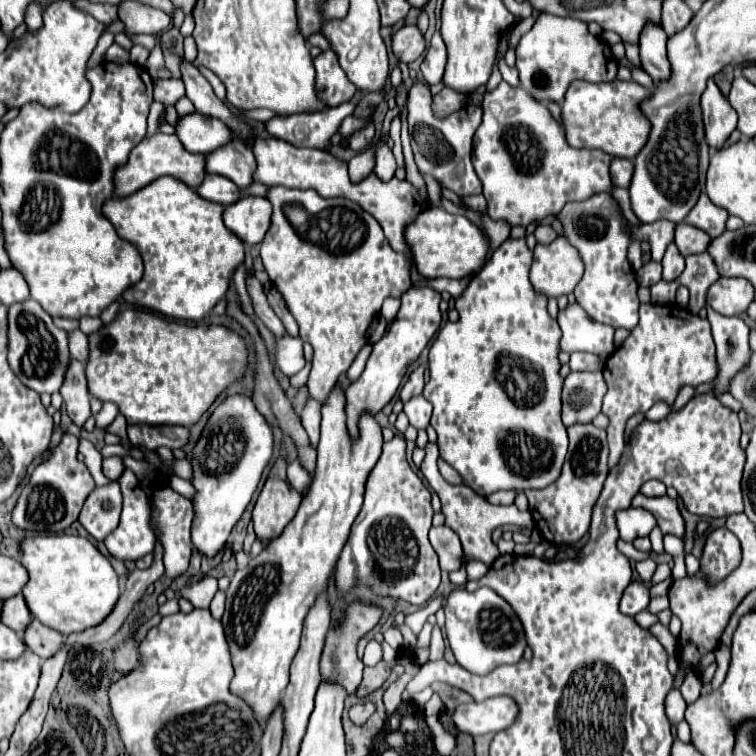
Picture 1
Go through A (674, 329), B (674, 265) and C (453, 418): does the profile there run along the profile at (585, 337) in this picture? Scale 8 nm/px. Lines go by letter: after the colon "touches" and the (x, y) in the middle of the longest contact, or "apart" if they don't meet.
A: touches (609, 355)
B: apart
C: touches (561, 335)

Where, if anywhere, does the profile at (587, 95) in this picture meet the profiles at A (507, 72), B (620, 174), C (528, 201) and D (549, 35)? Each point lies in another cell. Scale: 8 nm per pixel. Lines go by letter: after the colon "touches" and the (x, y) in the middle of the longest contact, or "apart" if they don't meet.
A: apart
B: touches (623, 157)
C: touches (582, 147)
D: touches (584, 80)

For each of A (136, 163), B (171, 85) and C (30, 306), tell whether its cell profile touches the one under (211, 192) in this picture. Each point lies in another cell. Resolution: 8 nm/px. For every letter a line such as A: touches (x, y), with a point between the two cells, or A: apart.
A: touches (200, 182)
B: apart
C: apart

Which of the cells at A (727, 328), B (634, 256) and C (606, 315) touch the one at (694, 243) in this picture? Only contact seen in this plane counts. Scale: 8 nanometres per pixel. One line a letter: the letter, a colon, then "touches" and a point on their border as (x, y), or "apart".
A: apart
B: apart
C: touches (673, 232)

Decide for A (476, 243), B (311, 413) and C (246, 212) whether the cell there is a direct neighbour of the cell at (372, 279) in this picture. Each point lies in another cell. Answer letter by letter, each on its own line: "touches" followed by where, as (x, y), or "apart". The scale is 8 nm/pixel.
A: touches (411, 258)
B: touches (315, 399)
C: touches (270, 218)

